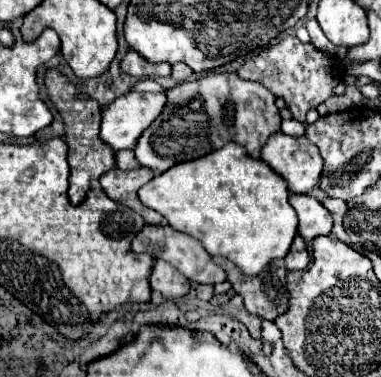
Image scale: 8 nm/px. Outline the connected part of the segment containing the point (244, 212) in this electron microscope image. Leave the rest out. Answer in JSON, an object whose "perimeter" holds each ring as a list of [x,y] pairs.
{"perimeter":[[[228,142],[228,146],[222,146],[204,158],[172,166],[172,170],[166,170],[164,174],[154,176],[152,182],[144,184],[138,196],[142,204],[160,212],[174,230],[200,240],[210,256],[224,256],[232,260],[248,276],[256,276],[274,258],[284,258],[296,236],[298,218],[296,210],[288,202],[290,192],[286,180],[262,160],[248,156],[244,146],[236,142]]]}

